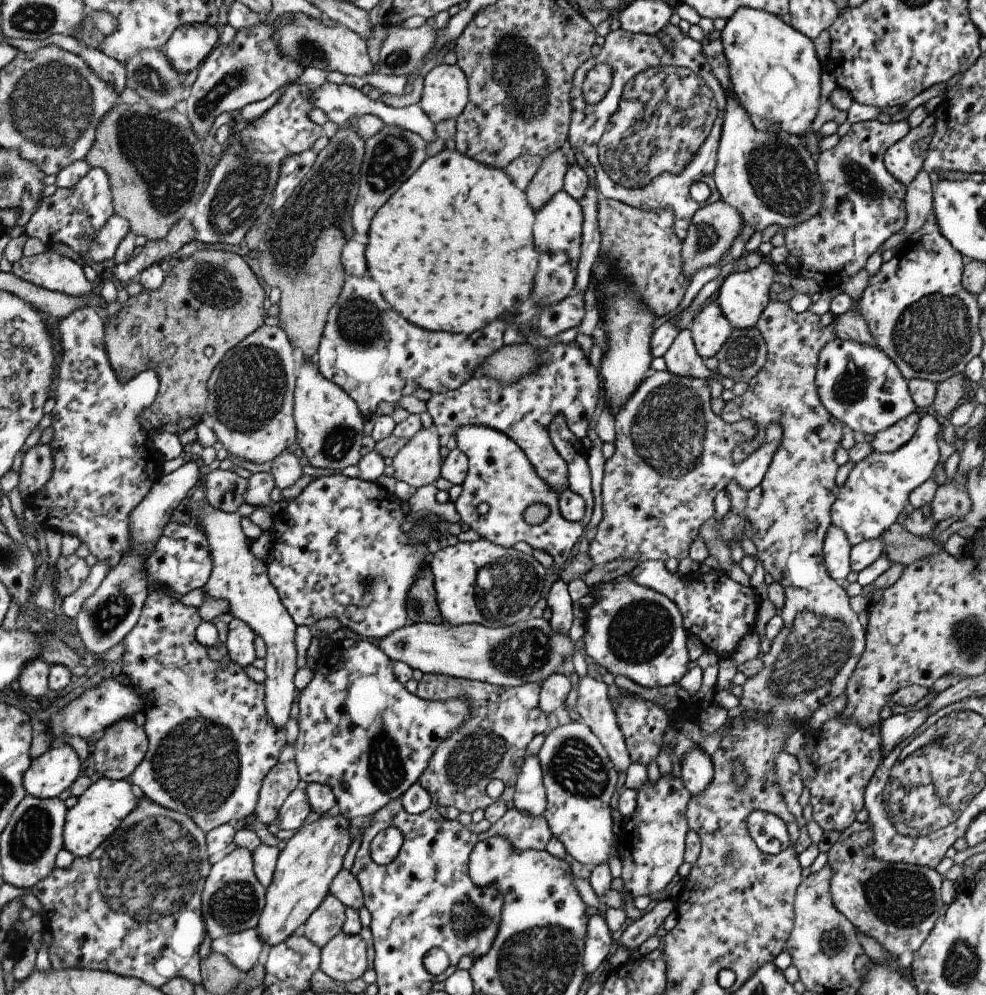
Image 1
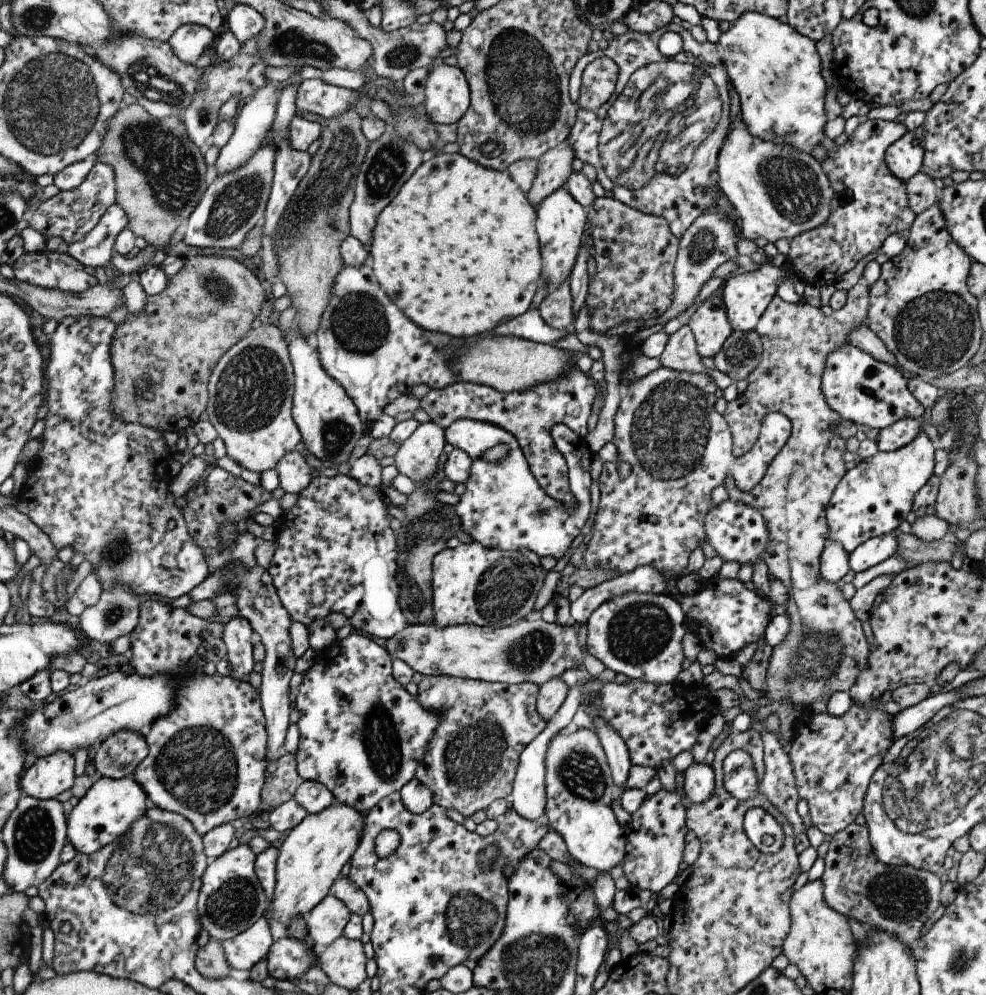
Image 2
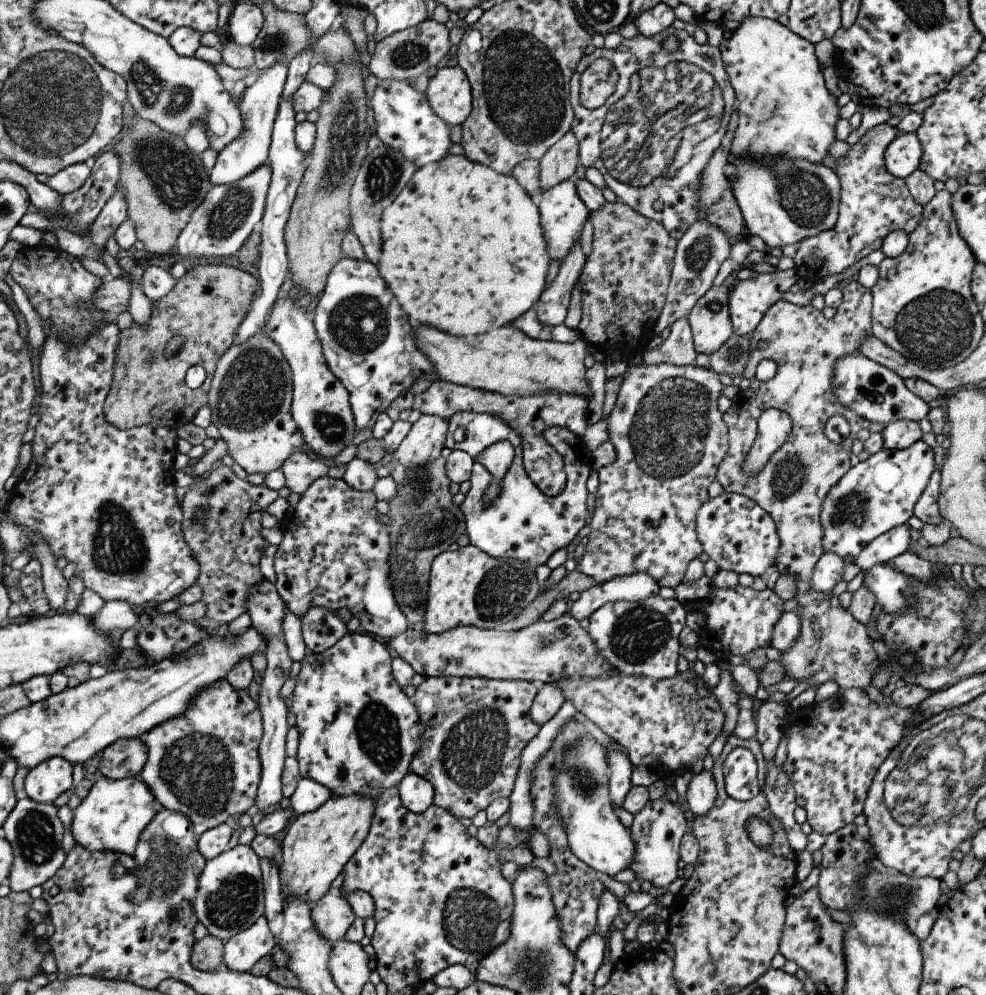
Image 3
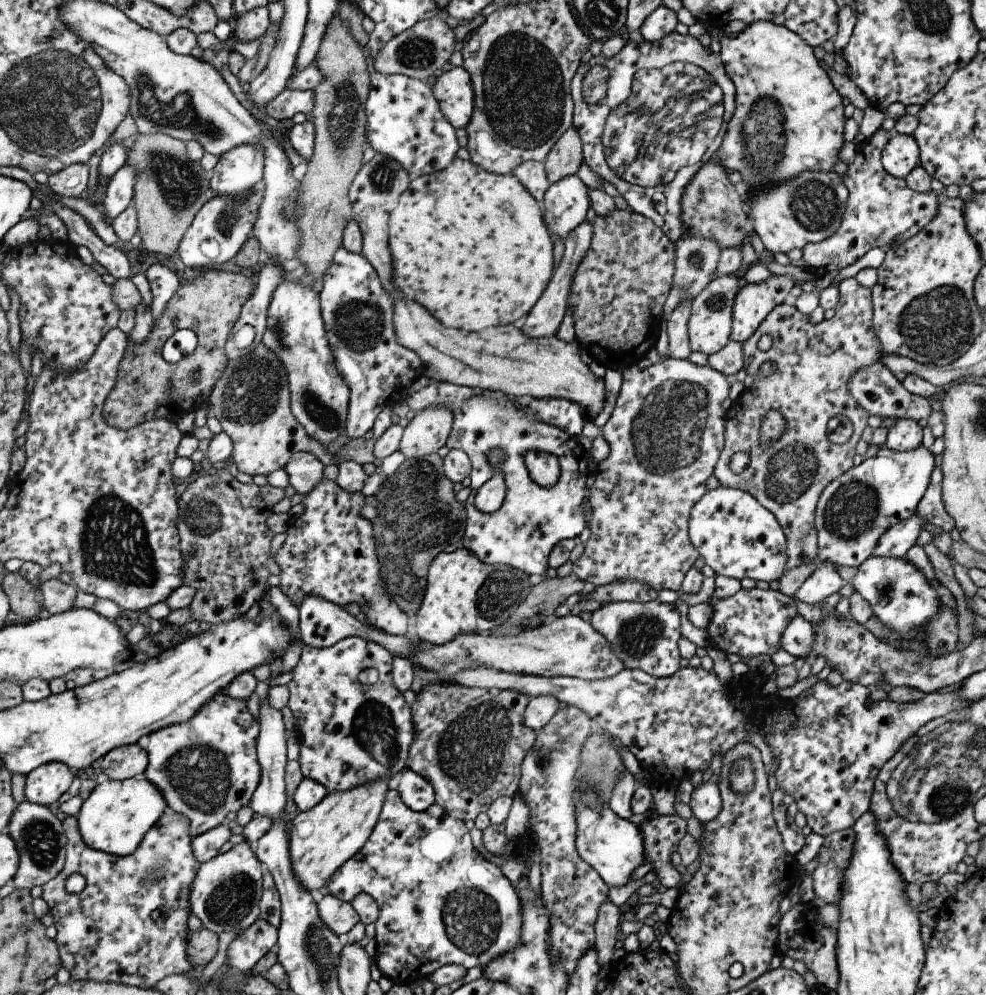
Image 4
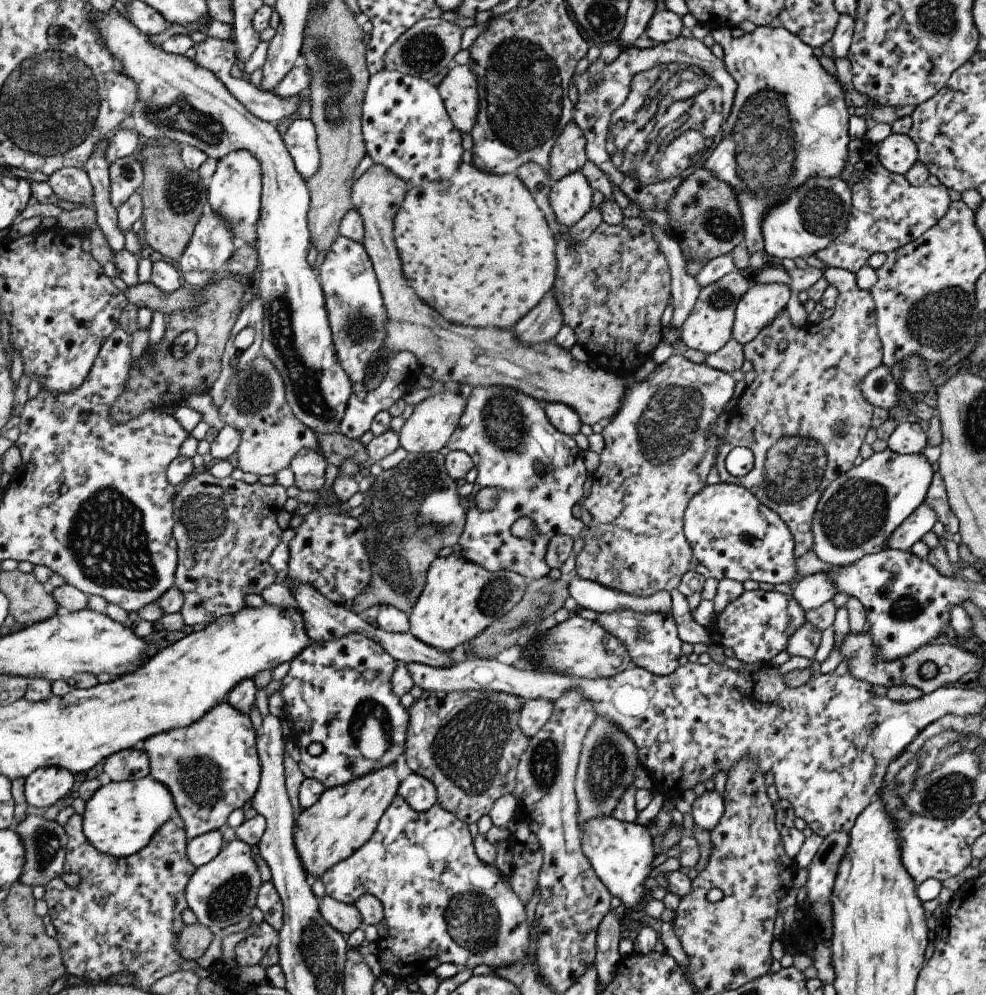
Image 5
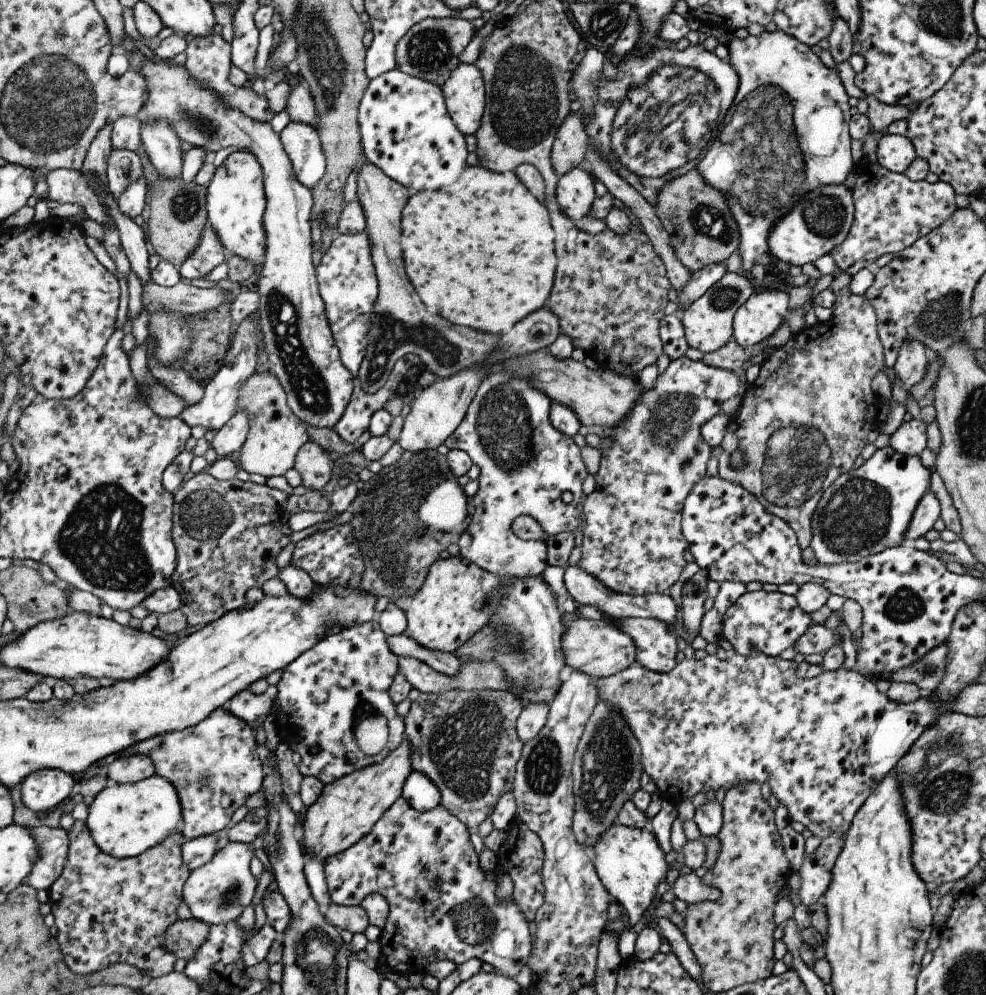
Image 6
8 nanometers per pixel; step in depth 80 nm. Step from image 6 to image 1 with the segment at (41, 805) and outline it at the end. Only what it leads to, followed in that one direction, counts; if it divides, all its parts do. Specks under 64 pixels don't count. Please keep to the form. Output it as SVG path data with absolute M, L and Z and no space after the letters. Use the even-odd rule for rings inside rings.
M67 743L52 744L24 773L24 790L40 799L53 798L80 775L81 763Z

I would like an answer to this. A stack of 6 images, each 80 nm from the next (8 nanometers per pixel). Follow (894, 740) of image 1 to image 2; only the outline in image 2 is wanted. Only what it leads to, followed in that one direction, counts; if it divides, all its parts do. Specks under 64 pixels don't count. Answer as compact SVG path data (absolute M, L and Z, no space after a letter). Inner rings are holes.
M955 690L934 694L916 705L900 711L891 717L890 729L892 738L902 742L910 737L913 731L921 728L942 706L951 705L961 700L960 693Z

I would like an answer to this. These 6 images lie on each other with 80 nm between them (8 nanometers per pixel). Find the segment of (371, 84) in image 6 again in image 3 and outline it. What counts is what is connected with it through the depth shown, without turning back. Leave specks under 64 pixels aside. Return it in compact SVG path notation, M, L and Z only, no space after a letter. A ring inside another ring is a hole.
M378 80L368 107L373 114L374 134L378 140L401 153L405 160L411 161L416 166L416 170L420 166L439 161L447 154L447 148L451 144L449 127L433 114L424 93L416 92L407 82Z

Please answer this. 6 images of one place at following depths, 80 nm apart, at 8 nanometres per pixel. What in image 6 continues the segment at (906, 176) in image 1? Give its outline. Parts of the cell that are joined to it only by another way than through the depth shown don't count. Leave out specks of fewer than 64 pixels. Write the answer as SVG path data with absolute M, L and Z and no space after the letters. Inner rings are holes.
M885 132L876 142L873 157L888 171L903 173L916 154L907 137Z

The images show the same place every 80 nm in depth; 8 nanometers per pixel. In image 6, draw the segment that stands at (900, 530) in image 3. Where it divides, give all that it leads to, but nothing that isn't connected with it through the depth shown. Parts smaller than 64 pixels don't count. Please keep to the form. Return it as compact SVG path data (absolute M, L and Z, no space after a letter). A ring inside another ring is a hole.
M927 491L917 503L908 527L904 532L905 544L911 544L915 538L923 536L927 530L931 530L933 522L940 515L939 503L937 496Z

